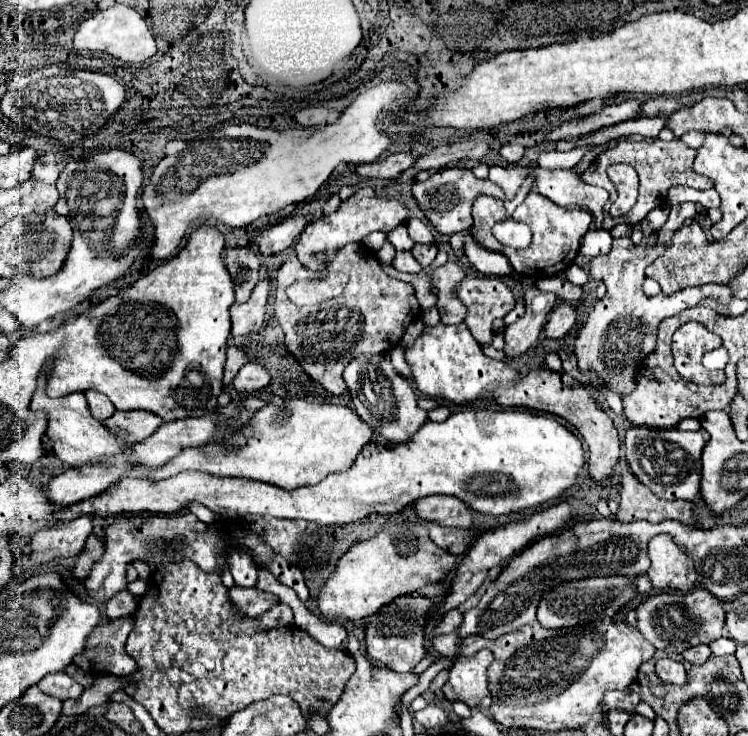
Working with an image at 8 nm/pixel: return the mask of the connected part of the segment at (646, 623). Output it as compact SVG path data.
M695 588L689 594L661 592L651 596L637 608L637 628L657 650L683 654L693 646L711 644L723 636L725 610L721 600L717 600L713 594L709 594L709 590L703 588Z

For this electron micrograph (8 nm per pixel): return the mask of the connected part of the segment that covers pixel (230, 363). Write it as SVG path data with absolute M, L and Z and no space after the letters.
M229 346L227 348L227 362L225 362L225 374L223 374L223 384L229 386L233 382L233 378L237 376L239 368L247 362L247 356L243 350L239 350L237 346Z

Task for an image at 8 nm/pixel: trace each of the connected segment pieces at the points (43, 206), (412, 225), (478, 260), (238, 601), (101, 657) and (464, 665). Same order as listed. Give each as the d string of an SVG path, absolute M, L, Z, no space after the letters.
M27 180L21 184L23 200L17 208L17 214L31 214L31 212L47 212L57 202L55 186L49 186L39 180Z
M413 218L407 222L407 228L409 228L409 236L415 240L415 242L423 242L423 244L429 244L433 242L433 234L429 230L429 226L419 220L419 218Z
M467 230L467 234L465 234L463 250L465 250L467 260L469 260L469 262L471 262L471 264L481 272L481 274L489 274L489 276L507 276L507 274L513 272L513 268L509 266L509 260L507 260L503 254L497 254L495 250L485 250L483 246L477 246L477 242L475 242L473 236L469 234L469 230Z
M233 586L229 590L229 600L241 618L255 618L279 602L279 598L273 594L241 586Z
M123 616L97 626L89 636L89 650L73 658L73 664L85 672L91 670L93 674L105 672L115 676L131 676L137 670L137 664L125 654L125 638L133 626L133 616Z
M479 650L475 656L455 658L449 680L443 686L443 694L449 700L463 700L467 706L491 706L491 694L487 688L487 668L493 662L489 650Z

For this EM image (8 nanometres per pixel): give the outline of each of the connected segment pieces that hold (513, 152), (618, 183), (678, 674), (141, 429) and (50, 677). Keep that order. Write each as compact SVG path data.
M505 144L505 146L499 150L499 154L501 154L507 162L511 162L511 164L519 162L521 156L523 156L523 152L525 152L525 148L519 146L519 144Z
M627 164L609 166L607 174L619 192L619 198L612 203L609 214L612 217L620 217L629 212L637 202L639 177Z
M671 658L657 660L655 674L657 674L657 678L659 678L663 684L683 686L683 684L687 682L687 674L685 674L683 664L681 664L681 662L675 662L675 660L671 660Z
M133 410L133 412L115 412L103 424L113 430L127 430L133 442L141 442L143 438L149 438L149 434L153 434L163 424L163 418L153 412Z
M57 672L57 674L47 674L45 678L41 678L41 682L37 684L39 690L43 690L45 694L51 694L55 698L67 700L67 698L77 698L85 688L75 682L67 672Z

